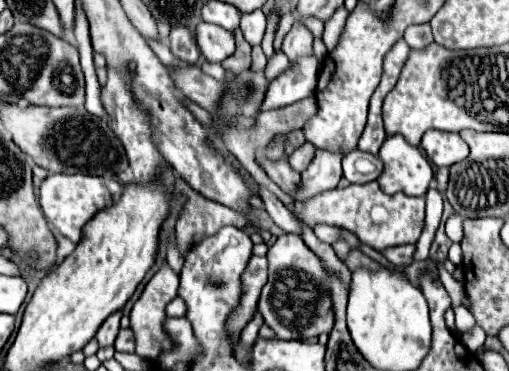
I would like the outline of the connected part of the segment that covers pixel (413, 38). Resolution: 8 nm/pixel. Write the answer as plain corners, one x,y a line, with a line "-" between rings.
418,24
418,26
410,26
404,32
404,40
408,42
410,48
414,50
422,50
424,46
428,46
430,42
434,42
432,32
430,32
430,24

